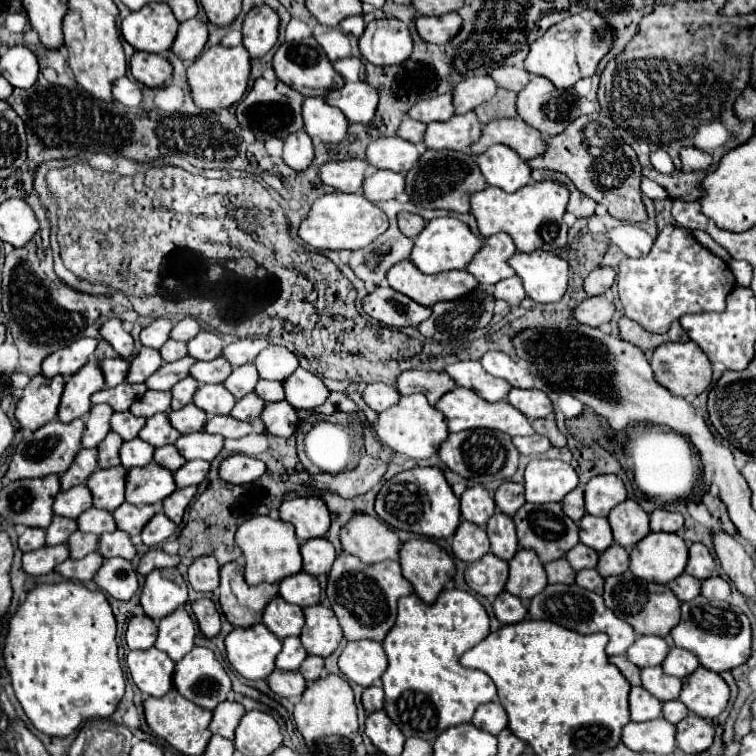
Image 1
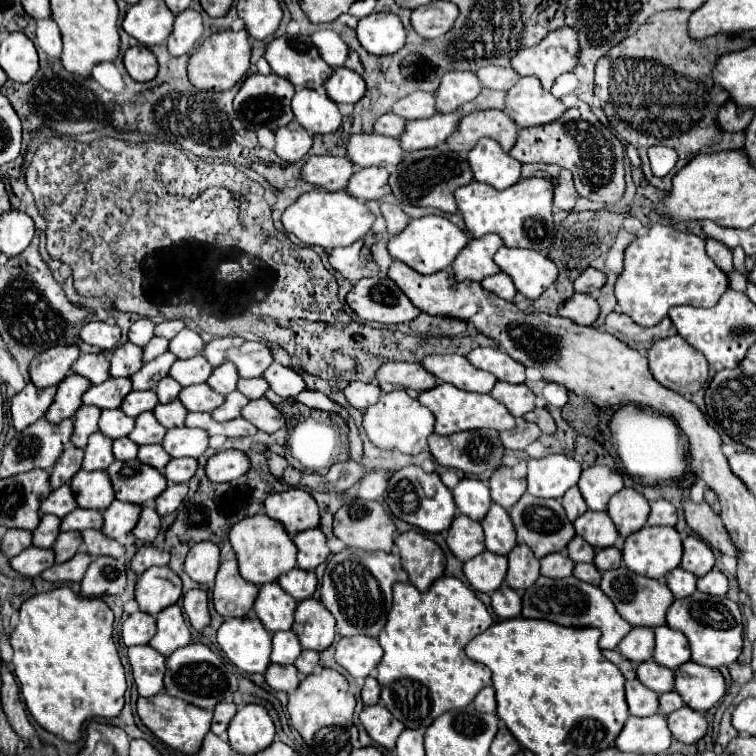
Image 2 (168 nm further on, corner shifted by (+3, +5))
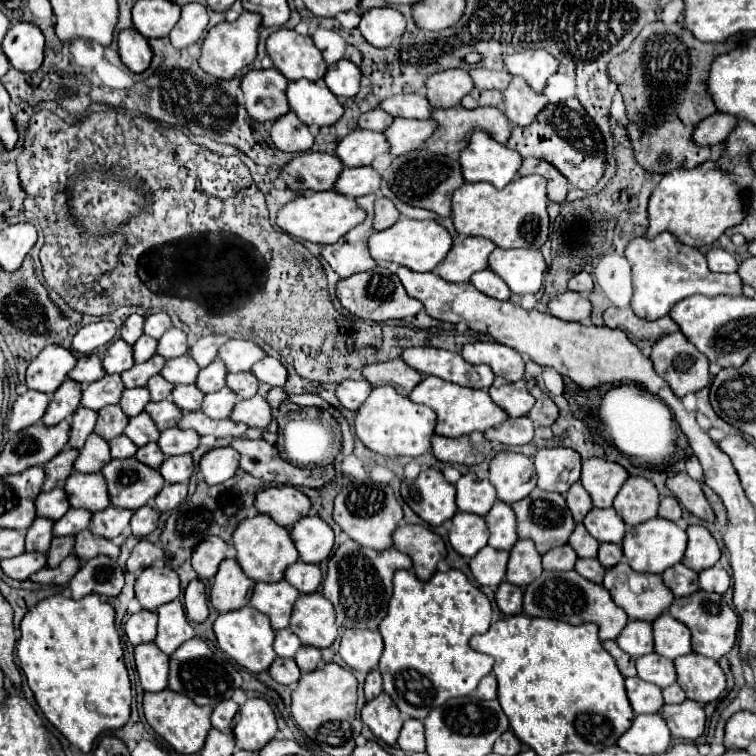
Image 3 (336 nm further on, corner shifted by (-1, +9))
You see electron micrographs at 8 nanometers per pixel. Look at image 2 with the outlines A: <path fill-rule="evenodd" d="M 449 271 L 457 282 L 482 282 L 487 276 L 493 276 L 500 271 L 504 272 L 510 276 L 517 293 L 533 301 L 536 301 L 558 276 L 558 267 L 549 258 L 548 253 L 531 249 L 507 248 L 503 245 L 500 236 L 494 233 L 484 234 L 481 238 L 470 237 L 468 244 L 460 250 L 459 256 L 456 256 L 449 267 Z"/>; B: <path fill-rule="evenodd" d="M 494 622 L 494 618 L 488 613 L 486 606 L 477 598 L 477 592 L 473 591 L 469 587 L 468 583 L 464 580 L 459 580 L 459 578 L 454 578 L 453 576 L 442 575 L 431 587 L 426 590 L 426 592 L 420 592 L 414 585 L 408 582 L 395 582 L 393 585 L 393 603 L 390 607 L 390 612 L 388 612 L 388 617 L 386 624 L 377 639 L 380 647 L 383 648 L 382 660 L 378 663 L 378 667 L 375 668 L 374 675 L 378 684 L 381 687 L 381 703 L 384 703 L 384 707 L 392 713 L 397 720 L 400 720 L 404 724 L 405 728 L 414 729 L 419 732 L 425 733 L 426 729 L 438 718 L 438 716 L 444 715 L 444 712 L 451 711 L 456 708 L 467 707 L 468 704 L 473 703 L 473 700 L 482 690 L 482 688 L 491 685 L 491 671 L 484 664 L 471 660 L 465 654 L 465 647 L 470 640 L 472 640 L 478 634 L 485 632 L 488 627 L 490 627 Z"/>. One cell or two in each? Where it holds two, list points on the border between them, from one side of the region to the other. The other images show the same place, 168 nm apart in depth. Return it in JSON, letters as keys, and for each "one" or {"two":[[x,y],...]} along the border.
{"A":{"two":[[503,245],[492,256],[494,263],[501,270]]},"B":"one"}

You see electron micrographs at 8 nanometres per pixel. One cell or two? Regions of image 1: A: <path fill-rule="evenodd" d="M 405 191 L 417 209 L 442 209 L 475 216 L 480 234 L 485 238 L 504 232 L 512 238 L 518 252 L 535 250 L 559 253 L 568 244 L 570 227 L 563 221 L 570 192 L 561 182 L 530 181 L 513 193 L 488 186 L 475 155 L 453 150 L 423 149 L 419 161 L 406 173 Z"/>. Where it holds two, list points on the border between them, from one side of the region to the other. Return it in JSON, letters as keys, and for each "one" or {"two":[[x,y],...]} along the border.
{"A":{"two":[[488,186],[478,190],[470,197],[470,211]]}}

